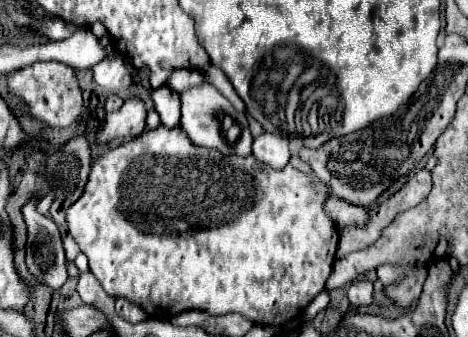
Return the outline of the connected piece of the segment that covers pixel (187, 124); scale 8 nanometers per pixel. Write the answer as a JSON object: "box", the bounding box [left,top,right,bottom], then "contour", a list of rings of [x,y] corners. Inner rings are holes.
{"box":[181,84,253,156],"contour":[[[203,84],[203,86],[195,86],[195,88],[189,88],[185,92],[181,92],[181,128],[191,136],[191,140],[197,144],[197,146],[207,146],[207,148],[215,148],[215,150],[221,150],[225,154],[239,154],[239,156],[249,156],[251,154],[251,144],[253,144],[253,136],[249,132],[249,124],[247,124],[247,118],[243,114],[239,114],[231,102],[211,84]],[[219,112],[221,114],[229,114],[233,120],[237,120],[237,124],[241,126],[241,136],[239,140],[233,144],[227,144],[225,136],[223,136],[223,130],[221,130],[221,120],[219,120]]]}

